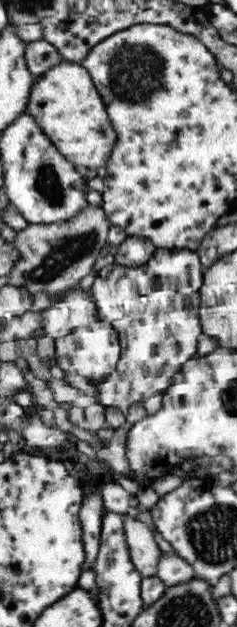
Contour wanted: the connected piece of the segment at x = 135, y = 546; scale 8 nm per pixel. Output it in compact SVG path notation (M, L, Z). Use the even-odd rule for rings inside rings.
M127 514L123 515L123 525L128 555L132 564L135 565L136 572L142 579L155 576L158 560L162 558L163 553L154 540L152 530L144 522Z

